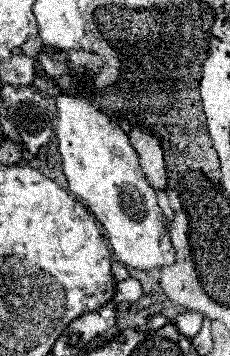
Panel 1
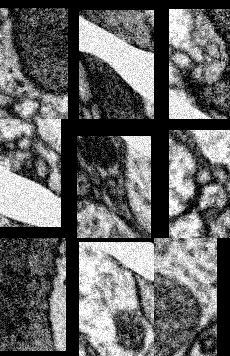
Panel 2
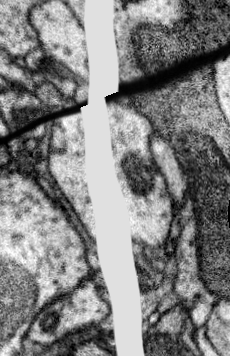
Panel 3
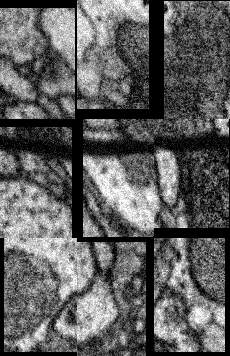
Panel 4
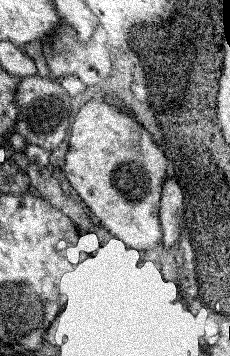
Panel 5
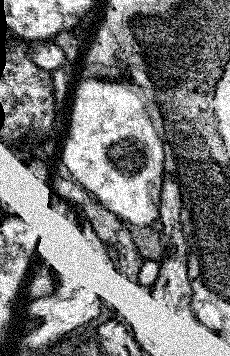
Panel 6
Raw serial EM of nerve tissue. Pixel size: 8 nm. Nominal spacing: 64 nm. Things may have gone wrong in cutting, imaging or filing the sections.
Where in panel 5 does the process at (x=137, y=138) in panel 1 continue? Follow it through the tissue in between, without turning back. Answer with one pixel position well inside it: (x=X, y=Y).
(x=172, y=197)

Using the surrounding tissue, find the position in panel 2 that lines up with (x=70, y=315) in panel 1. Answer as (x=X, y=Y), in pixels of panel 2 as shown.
(x=205, y=324)

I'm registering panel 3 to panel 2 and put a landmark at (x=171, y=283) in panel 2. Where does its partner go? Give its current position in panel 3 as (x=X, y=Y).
(x=11, y=259)

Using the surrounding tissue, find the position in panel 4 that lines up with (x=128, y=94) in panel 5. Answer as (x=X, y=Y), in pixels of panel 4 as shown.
(x=123, y=101)

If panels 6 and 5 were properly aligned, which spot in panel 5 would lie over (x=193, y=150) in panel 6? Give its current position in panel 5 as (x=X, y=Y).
(x=204, y=165)

